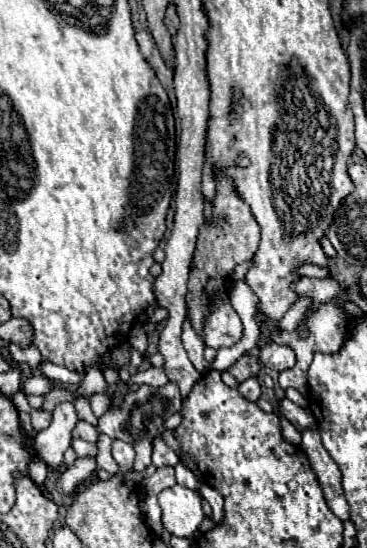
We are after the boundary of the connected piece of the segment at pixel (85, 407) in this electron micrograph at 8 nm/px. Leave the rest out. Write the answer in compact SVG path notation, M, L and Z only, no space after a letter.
M83 396L83 398L79 398L77 402L75 402L75 410L77 410L77 414L79 414L79 418L81 420L87 420L87 422L97 422L97 418L95 418L95 414L93 414L93 410L91 410L91 406L89 406L89 396Z

